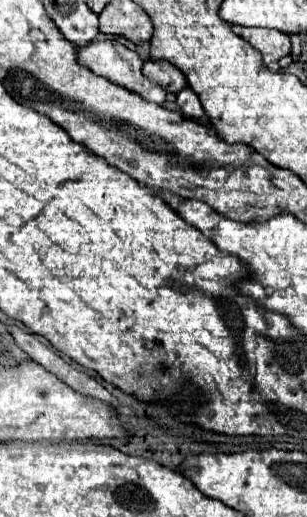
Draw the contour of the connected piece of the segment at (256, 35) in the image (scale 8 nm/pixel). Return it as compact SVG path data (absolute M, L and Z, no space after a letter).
M234 25L232 31L246 39L254 49L258 49L264 57L264 63L270 65L272 61L278 61L280 57L290 53L290 37L274 31L274 29L254 29L254 27L240 27Z

